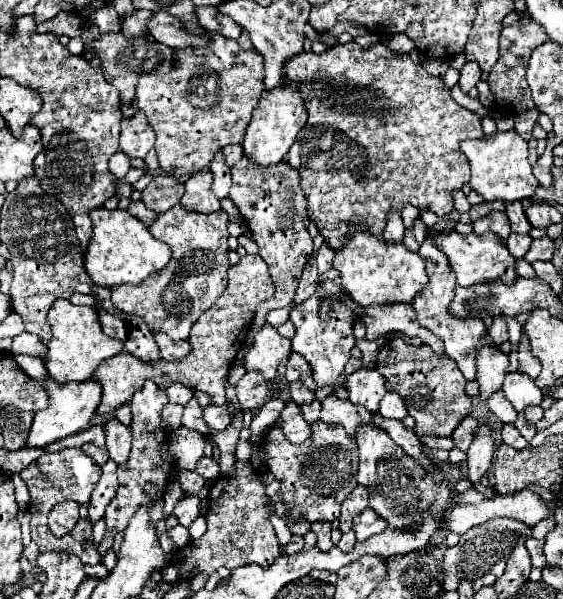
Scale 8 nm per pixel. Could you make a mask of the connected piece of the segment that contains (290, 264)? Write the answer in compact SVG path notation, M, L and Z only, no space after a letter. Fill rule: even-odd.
M243 158L231 168L231 176L233 176L233 186L229 198L235 202L241 216L245 218L251 236L259 246L259 254L269 266L269 276L275 286L273 296L263 300L255 312L255 320L253 320L255 330L251 330L251 334L247 336L247 344L251 346L253 336L267 324L265 318L267 312L289 306L295 298L303 266L313 252L313 238L307 230L311 220L307 212L307 198L299 184L301 180L299 172L291 168L287 162L279 162L273 166L259 166L251 158L247 160Z

